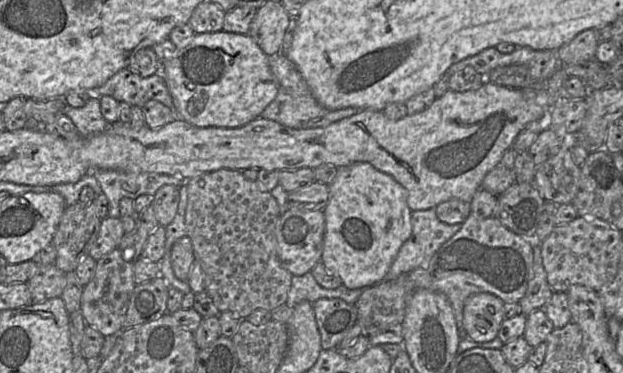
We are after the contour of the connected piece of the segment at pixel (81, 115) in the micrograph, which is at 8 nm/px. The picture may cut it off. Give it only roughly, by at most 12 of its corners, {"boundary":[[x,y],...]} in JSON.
{"boundary":[[93,93],[83,107],[65,104],[81,137],[102,133],[111,125]]}

